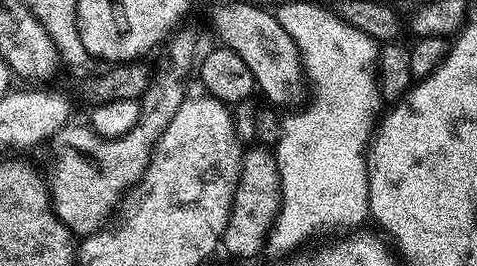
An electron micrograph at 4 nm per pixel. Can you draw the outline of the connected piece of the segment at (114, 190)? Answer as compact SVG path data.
M186 25L176 28L166 42L163 58L159 61L160 73L158 69L141 98L139 118L129 132L120 137L102 137L90 124L68 123L50 139L51 158L47 161L45 186L50 194L51 208L72 234L93 233L110 218L123 194L143 178L155 144L165 127L169 127L173 115L177 115L177 107L187 100L186 81L197 65L195 48L199 45L199 37L193 26Z

